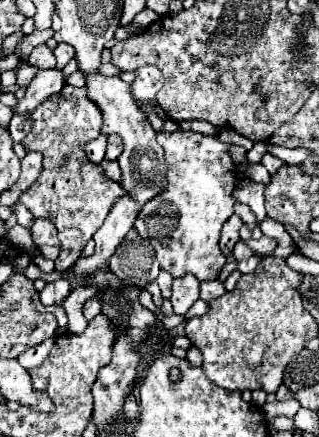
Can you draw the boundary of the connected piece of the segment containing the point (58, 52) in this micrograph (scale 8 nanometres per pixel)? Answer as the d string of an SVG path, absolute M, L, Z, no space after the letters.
M60 42L58 46L56 46L56 50L54 50L54 56L56 56L56 68L58 70L62 70L72 58L74 58L74 50L72 50L72 46L68 46L68 44L64 44L64 42Z

